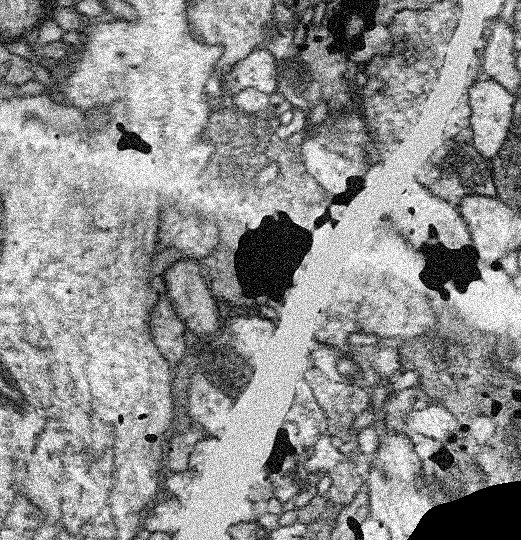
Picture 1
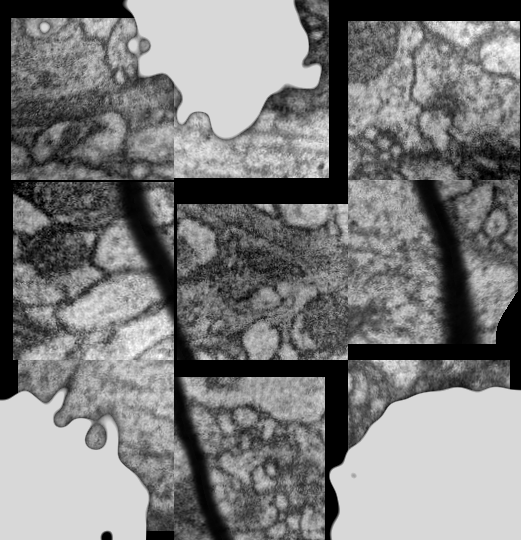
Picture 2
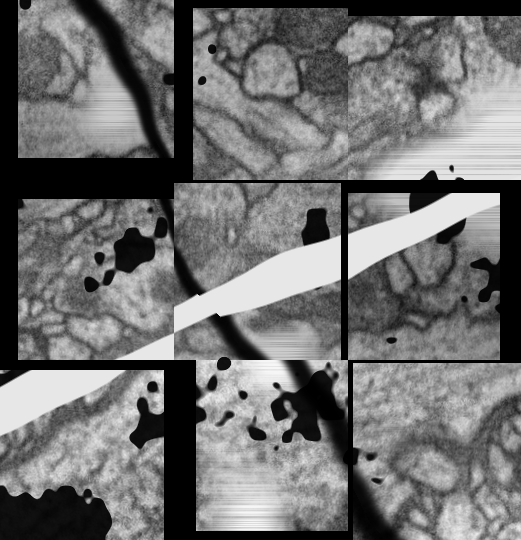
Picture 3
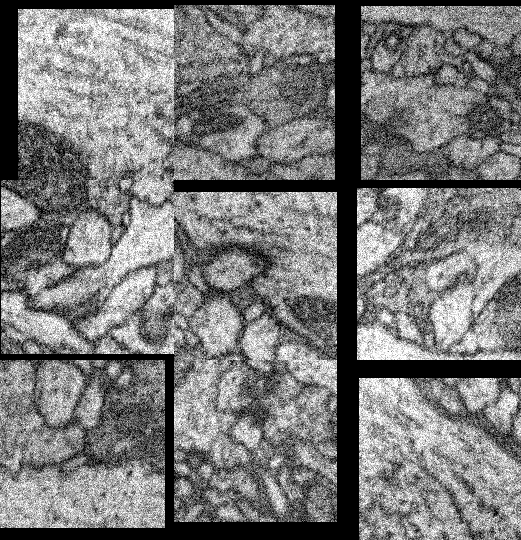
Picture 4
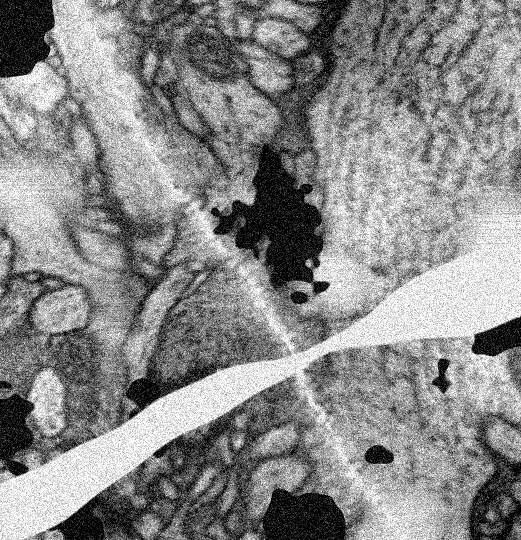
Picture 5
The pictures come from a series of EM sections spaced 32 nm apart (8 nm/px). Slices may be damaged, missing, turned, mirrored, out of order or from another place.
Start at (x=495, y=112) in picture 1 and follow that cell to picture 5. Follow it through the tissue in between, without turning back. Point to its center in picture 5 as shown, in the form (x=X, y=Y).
(x=46, y=403)

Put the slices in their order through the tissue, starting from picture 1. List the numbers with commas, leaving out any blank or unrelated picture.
1, 2, 3, 4, 5

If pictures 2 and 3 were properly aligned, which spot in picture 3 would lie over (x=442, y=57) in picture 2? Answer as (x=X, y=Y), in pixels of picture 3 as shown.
(x=431, y=40)

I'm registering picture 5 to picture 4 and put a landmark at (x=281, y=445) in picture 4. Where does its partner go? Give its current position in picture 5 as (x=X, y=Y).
(x=152, y=487)

